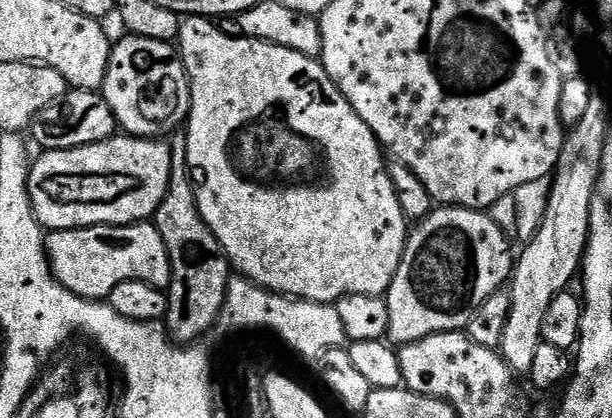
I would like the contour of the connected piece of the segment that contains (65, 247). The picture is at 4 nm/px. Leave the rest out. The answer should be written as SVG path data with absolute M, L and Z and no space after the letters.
M150 221L129 223L126 227L74 227L71 231L51 231L45 236L44 248L51 275L57 283L81 299L105 300L112 293L112 289L116 289L116 285L129 279L163 289L170 285L168 255L158 230Z

